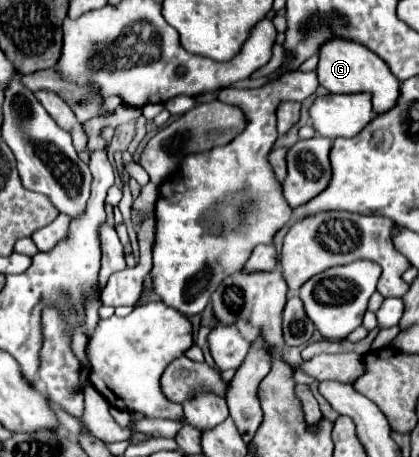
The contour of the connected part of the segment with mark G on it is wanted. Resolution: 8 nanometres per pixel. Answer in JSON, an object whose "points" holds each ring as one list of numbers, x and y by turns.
{"points":[[330,38,324,42,318,50,318,66,316,66,318,82,324,86,328,92,336,94,352,94,352,92,372,92,372,104,374,112,388,112,398,96,400,96,400,82,398,78,390,72,386,62,376,56,370,48,354,40,344,40,344,38]]}

